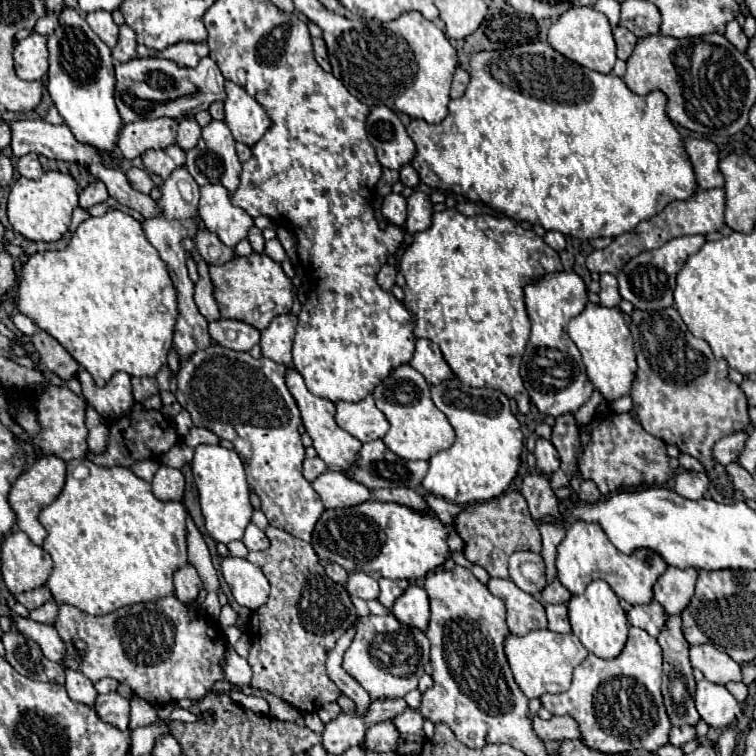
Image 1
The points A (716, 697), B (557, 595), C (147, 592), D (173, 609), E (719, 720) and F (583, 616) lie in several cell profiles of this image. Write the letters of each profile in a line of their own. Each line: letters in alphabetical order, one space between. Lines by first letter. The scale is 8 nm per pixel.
A E
B
C
D
F

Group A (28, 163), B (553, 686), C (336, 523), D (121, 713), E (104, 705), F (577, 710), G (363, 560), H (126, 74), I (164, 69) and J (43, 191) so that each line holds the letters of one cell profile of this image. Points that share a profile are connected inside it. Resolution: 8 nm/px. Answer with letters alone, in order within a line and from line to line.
A
B
C G
D E
F
H I
J

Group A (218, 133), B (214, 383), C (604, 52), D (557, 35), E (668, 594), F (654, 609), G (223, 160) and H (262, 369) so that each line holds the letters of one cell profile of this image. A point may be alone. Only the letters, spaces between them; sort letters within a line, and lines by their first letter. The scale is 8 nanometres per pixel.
A G
B H
C D
E
F

